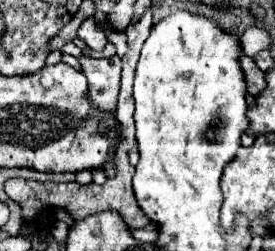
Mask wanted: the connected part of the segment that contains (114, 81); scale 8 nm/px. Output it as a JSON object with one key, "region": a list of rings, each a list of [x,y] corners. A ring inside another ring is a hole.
{"region":[[[81,56],[83,74],[89,80],[89,98],[101,110],[115,110],[121,86],[121,58],[87,58]]]}

